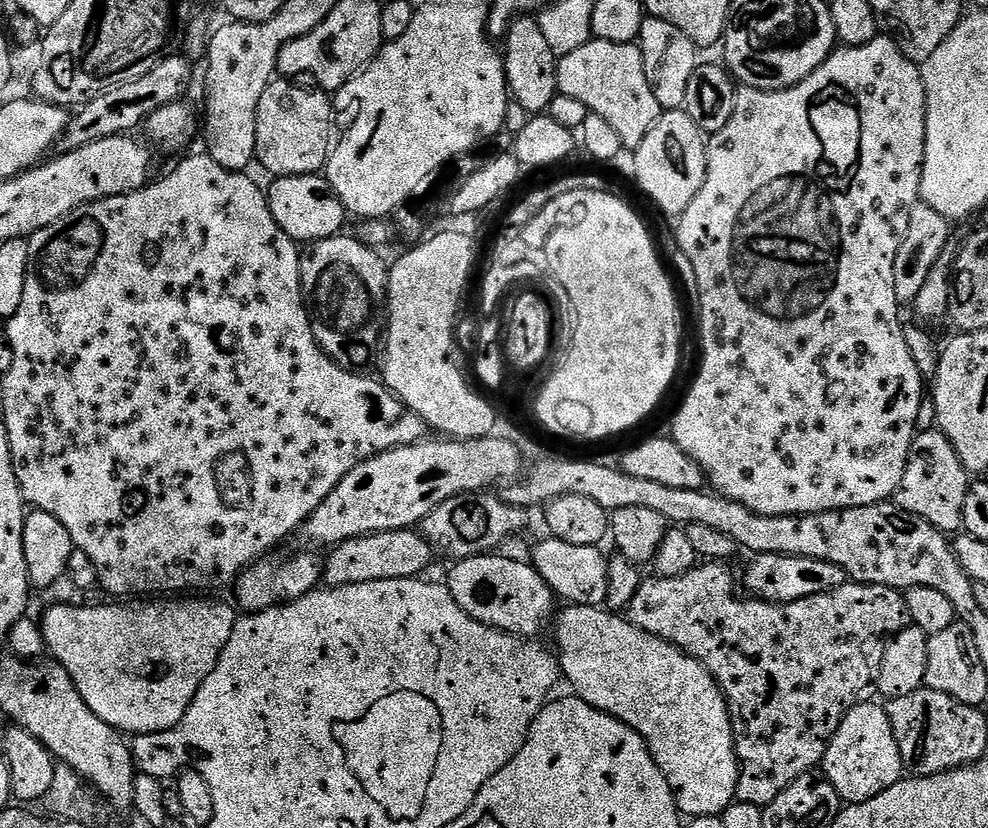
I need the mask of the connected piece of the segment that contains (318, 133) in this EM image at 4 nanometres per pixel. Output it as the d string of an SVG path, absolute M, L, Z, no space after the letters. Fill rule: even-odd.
M276 78L269 84L266 94L262 94L262 102L256 111L256 160L261 164L266 171L272 172L273 177L277 176L310 176L313 174L320 174L325 171L330 155L330 149L334 144L334 136L332 140L332 104L329 93L321 90L319 87L311 86L312 88L303 88L303 83L293 82L288 78Z

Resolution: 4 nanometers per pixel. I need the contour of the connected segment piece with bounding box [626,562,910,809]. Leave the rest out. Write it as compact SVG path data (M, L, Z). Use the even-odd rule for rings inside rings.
M700 562L695 568L681 576L674 578L656 576L651 578L652 580L641 579L638 594L634 594L630 606L626 609L626 616L634 626L670 642L676 648L681 648L687 656L692 656L698 662L702 662L702 666L706 666L706 670L710 670L710 674L724 692L728 703L728 713L732 716L732 737L736 740L736 757L740 759L736 800L750 802L754 806L764 809L767 804L774 802L774 798L778 798L778 794L782 794L782 790L786 790L786 786L790 786L790 782L794 782L794 778L819 769L823 765L824 755L830 746L830 738L834 738L844 715L854 706L869 703L877 695L878 674L882 674L882 654L886 654L888 641L892 639L895 632L901 632L903 628L909 627L910 621L904 601L904 592L898 588L849 582L833 592L802 598L798 602L771 604L765 600L745 598L741 595L738 591L737 573L735 576L728 567L729 565L724 562ZM708 580L716 580L713 582L712 588L708 588Z

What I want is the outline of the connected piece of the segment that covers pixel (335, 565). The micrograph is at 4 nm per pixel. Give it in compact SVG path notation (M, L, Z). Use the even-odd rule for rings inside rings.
M410 528L386 530L350 538L335 545L322 564L322 580L327 587L354 586L358 582L411 580L419 577L432 564L434 549L419 531Z

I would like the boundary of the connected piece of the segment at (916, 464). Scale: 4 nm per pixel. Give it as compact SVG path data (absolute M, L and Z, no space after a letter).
M938 430L917 431L912 437L906 474L894 497L895 503L918 518L926 518L939 532L956 534L964 527L964 503L970 487L970 473L962 466L954 446Z

